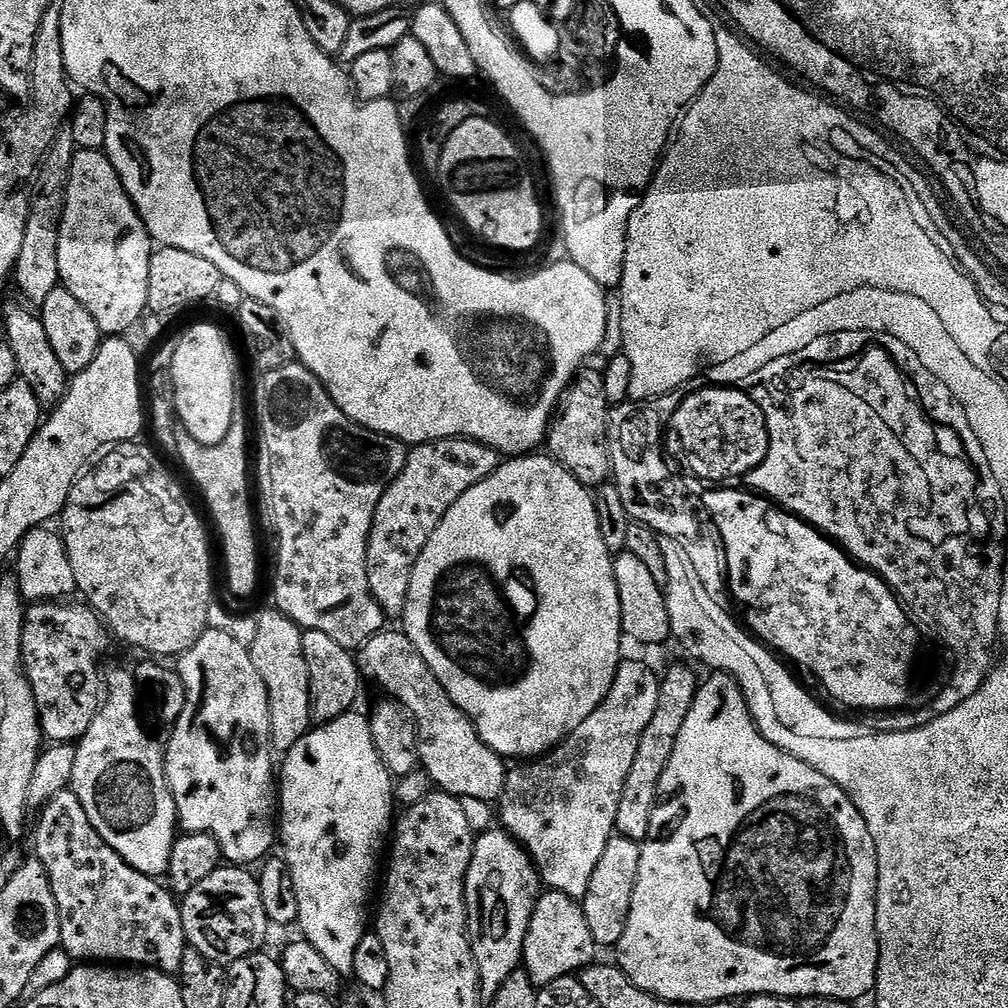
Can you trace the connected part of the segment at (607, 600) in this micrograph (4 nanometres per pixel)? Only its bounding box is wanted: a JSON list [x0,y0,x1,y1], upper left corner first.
[402,454,622,758]

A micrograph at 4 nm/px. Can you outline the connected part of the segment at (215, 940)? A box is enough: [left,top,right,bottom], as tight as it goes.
[180,866,270,966]

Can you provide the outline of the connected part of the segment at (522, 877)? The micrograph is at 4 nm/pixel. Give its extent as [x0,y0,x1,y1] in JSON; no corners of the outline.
[464,830,542,1002]

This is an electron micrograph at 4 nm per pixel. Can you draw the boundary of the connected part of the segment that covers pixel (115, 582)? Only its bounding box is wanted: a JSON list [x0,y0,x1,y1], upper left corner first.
[62,442,214,658]

